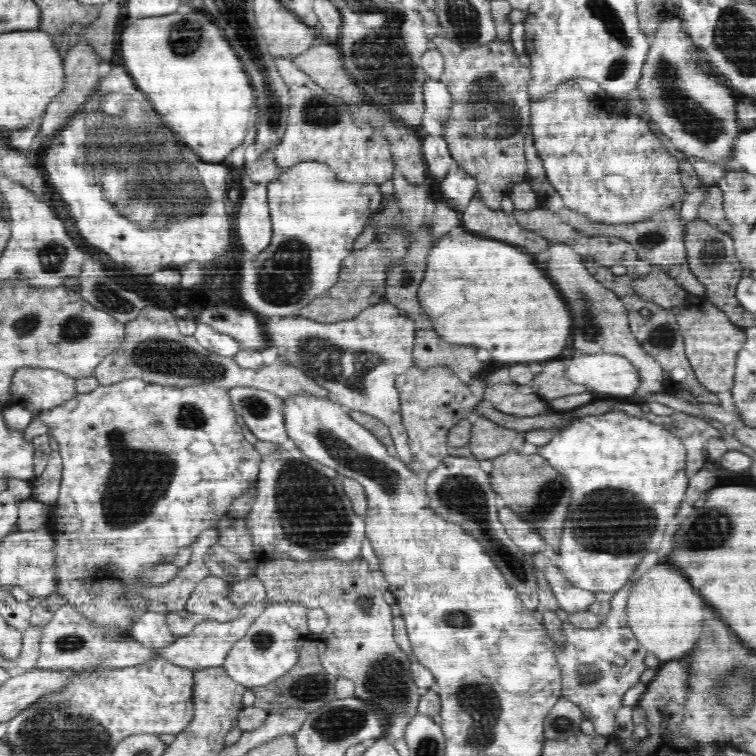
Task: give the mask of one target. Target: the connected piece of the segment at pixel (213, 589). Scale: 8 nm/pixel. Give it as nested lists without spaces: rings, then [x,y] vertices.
[[[207,576],[198,583],[187,600],[185,609],[218,622],[236,620],[241,615],[241,610],[228,599],[230,589],[230,584],[222,578]]]

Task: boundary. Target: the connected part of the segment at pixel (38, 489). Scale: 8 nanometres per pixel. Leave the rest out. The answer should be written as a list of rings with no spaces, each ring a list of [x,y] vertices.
[[[52,451],[44,474],[36,478],[31,488],[31,498],[45,505],[53,506],[60,494],[63,464],[60,453]]]

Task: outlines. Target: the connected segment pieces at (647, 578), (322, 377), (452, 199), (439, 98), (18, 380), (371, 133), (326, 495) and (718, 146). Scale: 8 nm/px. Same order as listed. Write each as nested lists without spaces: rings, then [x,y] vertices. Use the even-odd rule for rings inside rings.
[[[668,564],[654,565],[641,576],[635,586],[631,588],[627,600],[627,623],[638,639],[638,642],[647,650],[653,652],[660,661],[678,661],[685,658],[699,639],[702,632],[702,598],[696,594],[688,578],[684,578],[682,570],[676,570]]]
[[[389,301],[366,308],[356,318],[338,324],[318,324],[314,320],[304,318],[278,318],[268,320],[266,324],[268,342],[278,348],[278,356],[285,358],[290,365],[312,378],[319,386],[328,389],[329,395],[343,406],[347,413],[352,410],[370,414],[382,421],[391,432],[396,457],[404,465],[411,462],[411,450],[405,426],[402,424],[401,402],[395,386],[397,377],[406,373],[413,364],[413,346],[415,343],[414,321],[400,316],[400,310]]]
[[[452,166],[440,183],[444,201],[456,211],[466,210],[471,198],[478,196],[477,182],[460,166]]]
[[[426,76],[422,87],[424,114],[422,114],[422,134],[442,135],[443,124],[451,117],[452,99],[450,91],[441,79],[434,80]]]
[[[25,367],[24,369],[18,369],[13,375],[12,386],[13,398],[7,404],[9,406],[22,405],[22,407],[26,407],[26,409],[34,413],[30,426],[26,427],[26,438],[30,438],[30,442],[33,442],[32,440],[36,436],[49,432],[48,426],[40,422],[39,412],[60,406],[63,402],[69,401],[77,395],[76,379],[63,374],[59,370],[47,368]]]
[[[278,58],[276,66],[290,89],[290,116],[282,142],[272,150],[276,164],[282,172],[292,169],[298,162],[314,160],[327,164],[338,180],[351,183],[377,185],[395,175],[390,141],[377,127],[365,123],[358,113],[352,116],[350,104],[318,86],[308,74],[294,66],[292,58]]]
[[[281,446],[262,455],[259,464],[258,496],[249,512],[253,542],[262,553],[259,561],[280,552],[298,561],[341,559],[349,563],[361,557],[360,547],[366,537],[365,518],[354,512],[342,476],[334,467],[308,458],[298,447],[289,450]]]
[[[678,17],[662,19],[655,34],[650,37],[650,48],[636,89],[640,93],[640,99],[644,99],[646,103],[646,113],[650,114],[650,120],[656,122],[659,130],[672,140],[672,146],[676,150],[684,152],[687,159],[704,160],[719,165],[724,158],[732,158],[736,152],[740,133],[735,111],[736,100],[729,87],[720,79],[702,70],[700,58],[697,58],[697,49],[693,45],[688,34],[682,30]]]

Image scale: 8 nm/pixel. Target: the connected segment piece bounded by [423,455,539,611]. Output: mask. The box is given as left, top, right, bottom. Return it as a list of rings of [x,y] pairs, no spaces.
[[[448,455],[425,479],[425,489],[429,496],[430,508],[448,523],[454,522],[468,531],[474,539],[482,542],[484,551],[492,557],[502,576],[510,587],[520,595],[528,611],[538,608],[537,577],[532,561],[523,550],[507,535],[504,525],[499,522],[498,510],[503,505],[498,493],[490,489],[490,473],[480,467],[474,456]]]

